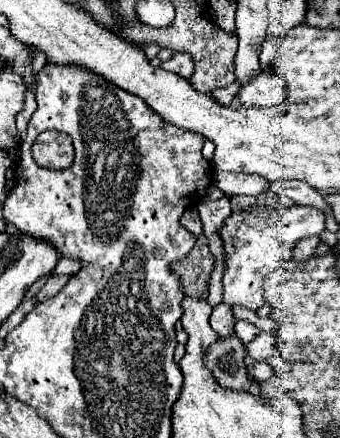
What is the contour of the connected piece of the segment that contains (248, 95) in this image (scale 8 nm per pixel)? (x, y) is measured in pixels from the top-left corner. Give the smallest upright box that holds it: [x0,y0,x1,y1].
[235,72,287,108]

